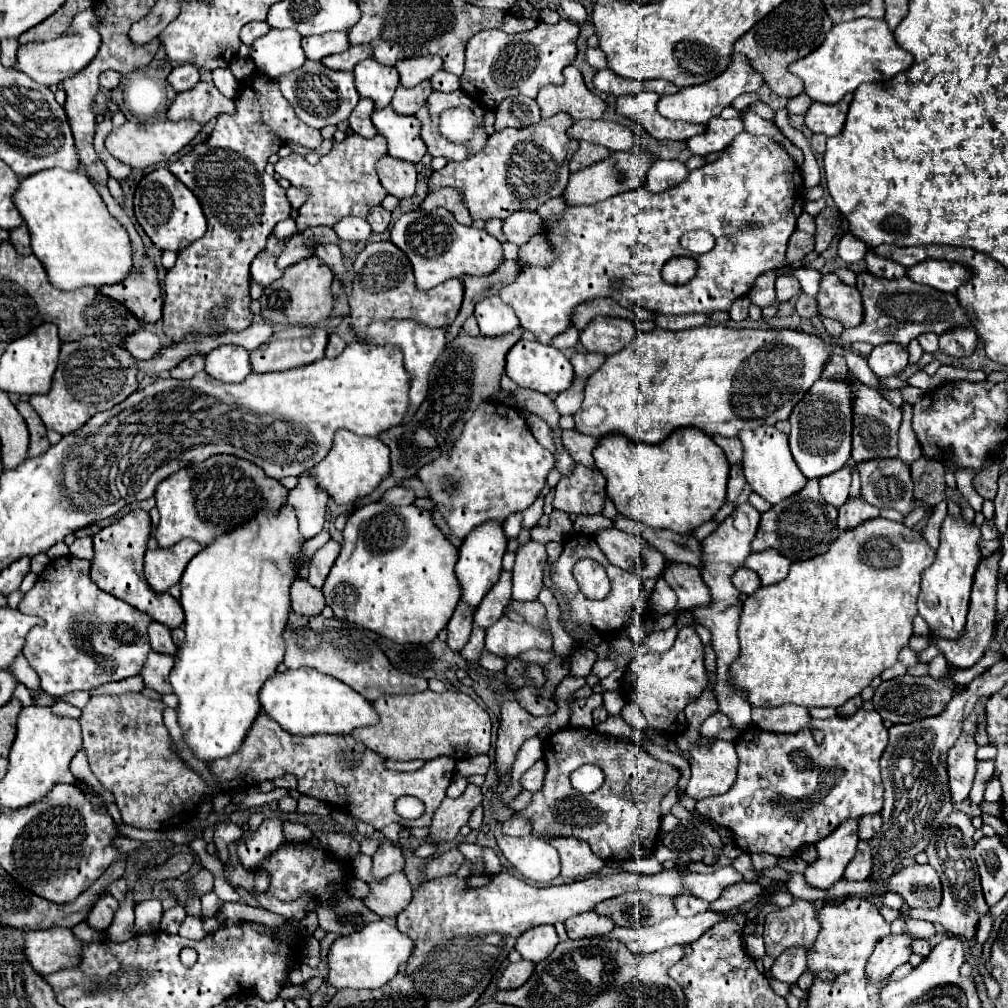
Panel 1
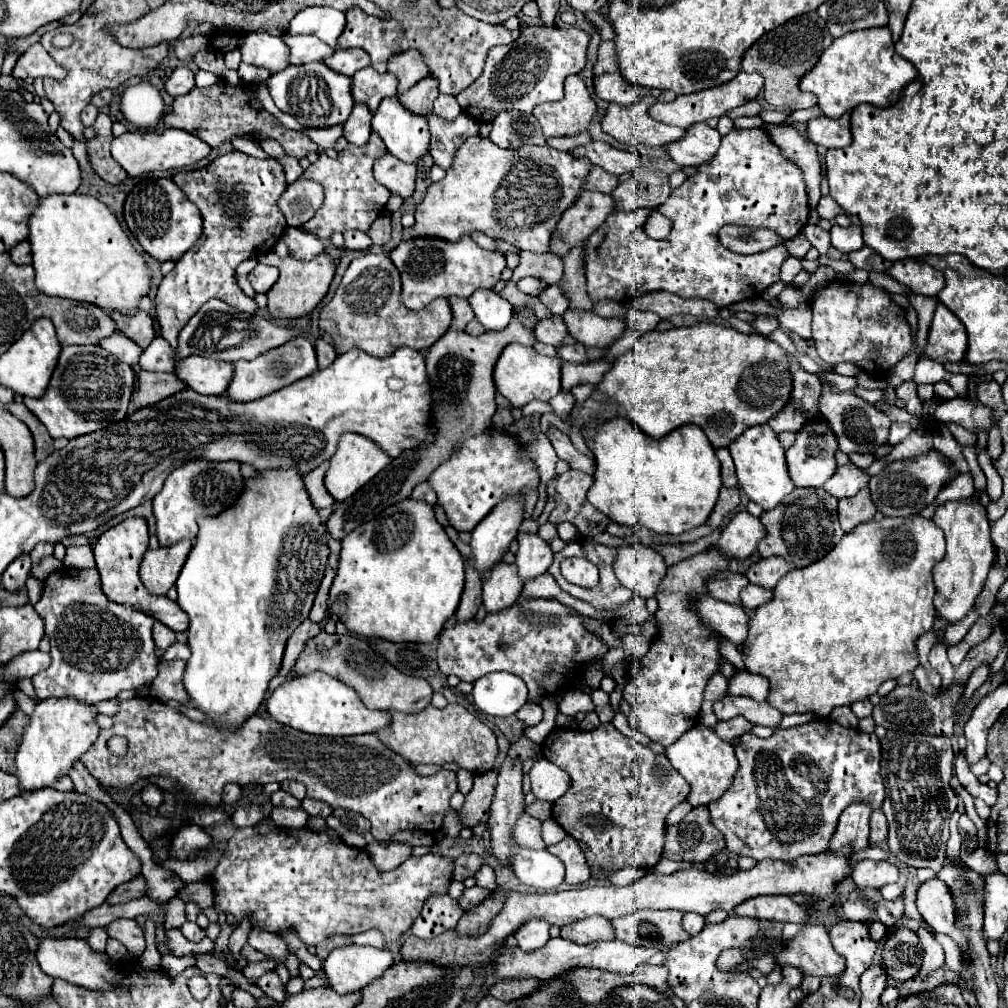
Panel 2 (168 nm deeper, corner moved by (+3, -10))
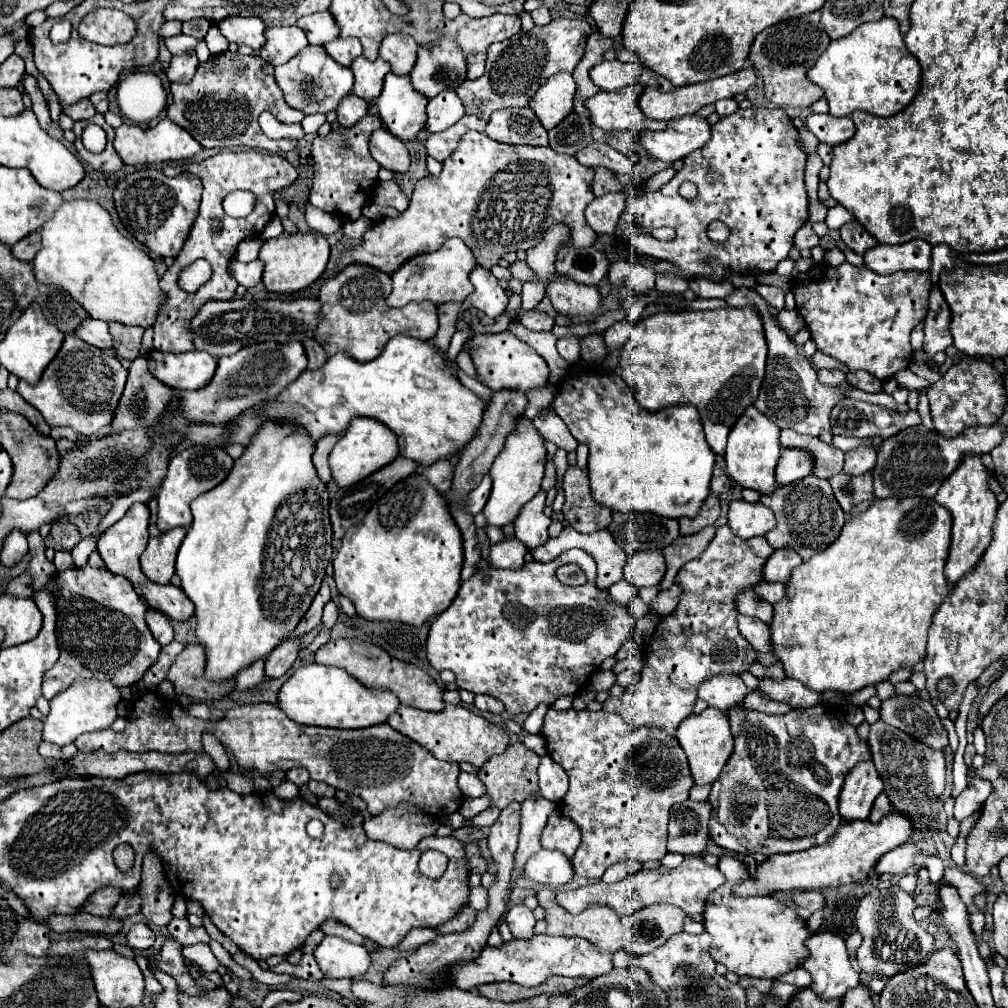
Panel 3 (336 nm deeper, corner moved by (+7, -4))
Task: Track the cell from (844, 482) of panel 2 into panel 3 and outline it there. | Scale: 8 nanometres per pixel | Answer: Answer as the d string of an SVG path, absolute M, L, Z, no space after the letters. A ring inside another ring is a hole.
M872 440L870 446L858 446L850 452L846 452L846 462L844 462L844 472L852 476L860 476L864 472L870 472L876 464L876 440Z

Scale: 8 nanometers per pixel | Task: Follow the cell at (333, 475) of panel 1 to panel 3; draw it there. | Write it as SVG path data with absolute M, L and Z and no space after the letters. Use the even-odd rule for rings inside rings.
M354 418L350 422L350 428L336 442L336 446L330 454L330 468L332 468L332 476L338 482L338 486L346 488L346 486L352 486L352 484L364 480L372 472L384 468L396 456L398 456L398 438L388 426L384 426L382 422L372 420L372 418Z

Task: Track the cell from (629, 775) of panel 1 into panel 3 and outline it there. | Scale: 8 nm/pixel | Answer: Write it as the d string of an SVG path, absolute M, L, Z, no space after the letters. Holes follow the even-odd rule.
M548 708L546 712L546 718L544 718L544 726L540 730L540 734L546 738L546 748L548 748L548 756L554 758L554 762L558 762L566 774L570 776L570 790L566 792L566 796L562 798L560 804L556 804L556 808L560 810L560 814L568 816L570 820L574 820L578 824L578 828L582 830L582 846L578 846L576 854L572 856L572 866L574 866L574 872L578 876L584 876L584 878L590 878L590 880L598 880L602 878L604 870L620 860L626 860L626 858L636 858L636 860L642 860L642 862L658 862L662 860L666 854L668 854L668 848L666 848L666 830L668 830L668 814L670 814L670 808L676 804L676 802L684 802L688 800L688 792L690 788L694 786L694 780L692 780L692 774L690 774L690 768L688 768L688 760L686 760L686 754L680 746L680 742L676 740L676 736L670 736L666 734L664 730L660 728L654 728L654 726L642 726L642 728L634 728L634 726L628 726L624 722L624 718L616 712L606 712L606 710L600 710L600 712L590 712L590 710L554 710L554 708Z

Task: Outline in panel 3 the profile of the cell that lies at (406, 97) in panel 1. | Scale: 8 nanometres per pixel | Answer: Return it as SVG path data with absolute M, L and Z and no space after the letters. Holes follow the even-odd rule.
M440 38L418 48L418 60L410 78L420 94L432 98L442 90L456 90L466 82L466 74L468 66L462 48L452 38Z

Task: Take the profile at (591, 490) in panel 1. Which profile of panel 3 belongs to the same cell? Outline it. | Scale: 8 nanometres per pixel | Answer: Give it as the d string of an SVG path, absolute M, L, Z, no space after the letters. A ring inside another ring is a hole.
M578 466L566 470L564 494L566 494L566 504L562 508L562 514L574 530L596 532L596 530L604 530L610 526L612 512L600 506L592 498L590 480L588 480L586 470L580 470Z

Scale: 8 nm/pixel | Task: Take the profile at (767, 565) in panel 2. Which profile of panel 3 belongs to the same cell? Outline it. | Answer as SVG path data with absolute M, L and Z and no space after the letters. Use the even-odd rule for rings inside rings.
M780 548L764 566L764 580L768 582L788 582L792 570L802 564L802 558L792 548Z

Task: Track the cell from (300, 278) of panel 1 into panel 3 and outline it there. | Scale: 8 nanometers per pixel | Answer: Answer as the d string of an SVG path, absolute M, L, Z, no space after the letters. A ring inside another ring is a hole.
M282 232L278 238L264 240L258 258L264 262L262 280L264 280L266 290L270 290L270 292L296 292L296 290L310 286L324 272L328 256L330 256L330 244L322 234L314 234L314 232L286 234L286 232Z

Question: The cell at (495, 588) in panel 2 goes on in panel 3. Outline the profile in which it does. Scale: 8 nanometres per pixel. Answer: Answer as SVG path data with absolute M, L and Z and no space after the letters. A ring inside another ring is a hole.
M504 538L490 550L490 564L494 568L520 568L524 564L524 554L528 548L522 546L518 538Z

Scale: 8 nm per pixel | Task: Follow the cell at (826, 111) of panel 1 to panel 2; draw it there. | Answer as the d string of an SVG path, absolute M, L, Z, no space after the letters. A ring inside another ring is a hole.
M846 112L840 118L828 118L820 116L808 122L806 128L808 138L824 148L844 148L852 142L850 134L850 114Z

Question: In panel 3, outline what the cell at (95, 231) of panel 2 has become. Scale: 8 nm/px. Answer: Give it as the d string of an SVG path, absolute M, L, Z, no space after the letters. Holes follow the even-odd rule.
M90 200L64 202L40 232L42 248L32 262L38 282L64 288L96 320L140 326L144 330L154 326L166 302L166 294L158 284L156 264L114 228L110 214L100 204Z

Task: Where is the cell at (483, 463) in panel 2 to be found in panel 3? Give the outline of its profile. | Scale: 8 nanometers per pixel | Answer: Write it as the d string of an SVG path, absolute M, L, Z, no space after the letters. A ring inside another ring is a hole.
M484 476L484 480L482 480L482 486L480 486L480 488L476 488L474 492L470 492L470 496L466 498L466 502L464 502L466 510L470 510L472 514L478 514L478 512L482 512L484 504L488 502L490 490L492 490L492 482L490 482L490 476Z

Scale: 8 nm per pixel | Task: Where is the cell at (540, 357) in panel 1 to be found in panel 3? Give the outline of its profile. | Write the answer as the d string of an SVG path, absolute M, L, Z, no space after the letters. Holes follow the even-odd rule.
M510 332L474 334L464 344L464 350L468 350L472 356L472 362L474 362L476 374L478 374L478 382L482 382L484 386L488 386L494 392L506 390L506 388L528 392L530 388L538 388L538 386L544 386L548 382L550 372L548 372L544 358Z

